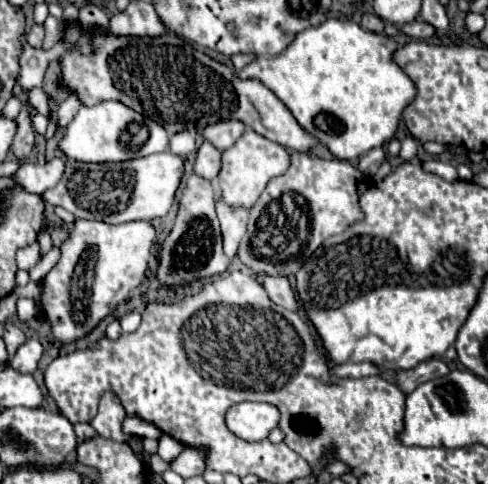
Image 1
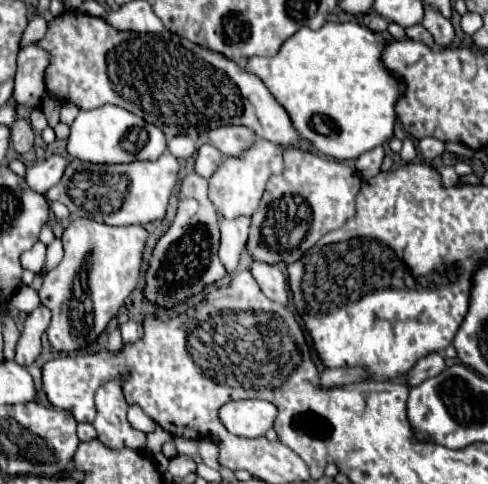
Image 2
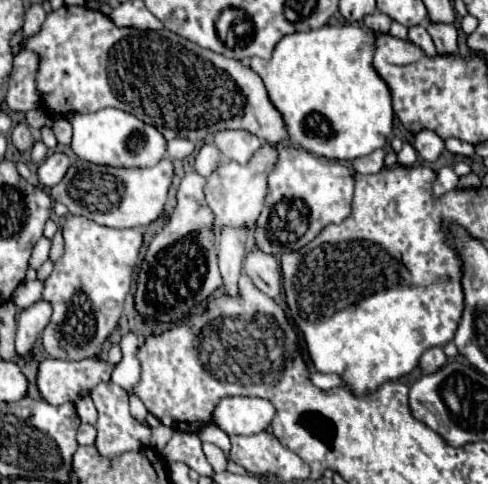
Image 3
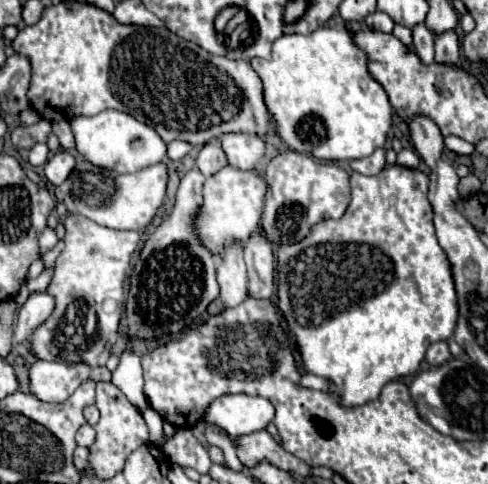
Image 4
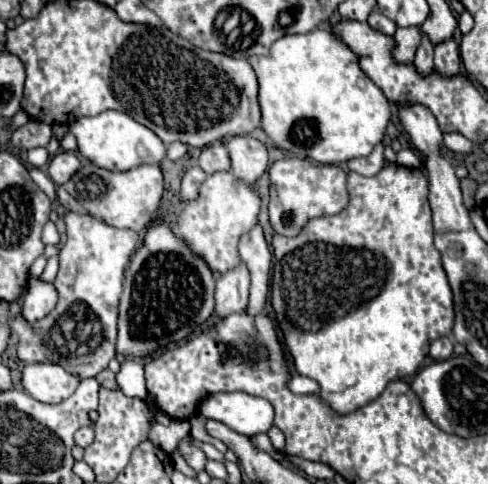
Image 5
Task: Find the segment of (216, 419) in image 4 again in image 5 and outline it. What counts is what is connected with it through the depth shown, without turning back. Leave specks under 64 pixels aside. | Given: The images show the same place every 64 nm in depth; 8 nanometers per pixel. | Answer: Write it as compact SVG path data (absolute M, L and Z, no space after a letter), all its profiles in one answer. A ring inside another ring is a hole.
M246 392L214 394L204 402L204 412L208 420L218 420L244 436L268 432L274 420L272 404Z

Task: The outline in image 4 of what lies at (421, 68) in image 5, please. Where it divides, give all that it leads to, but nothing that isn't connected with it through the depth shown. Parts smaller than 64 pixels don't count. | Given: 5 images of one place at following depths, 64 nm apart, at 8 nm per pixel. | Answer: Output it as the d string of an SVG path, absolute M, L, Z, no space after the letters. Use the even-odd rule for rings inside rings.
M418 24L412 28L412 38L414 38L414 50L422 58L422 62L424 64L434 62L434 36L432 36L432 32L424 24Z

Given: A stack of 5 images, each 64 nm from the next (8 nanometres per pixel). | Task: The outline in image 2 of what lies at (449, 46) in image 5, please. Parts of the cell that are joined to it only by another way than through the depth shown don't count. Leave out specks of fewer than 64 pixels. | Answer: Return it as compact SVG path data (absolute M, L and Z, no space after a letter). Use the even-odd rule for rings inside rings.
M428 4L424 8L422 26L430 30L430 34L434 36L434 42L438 46L442 46L442 48L448 46L452 42L452 38L454 38L454 28L452 28L450 20L444 18L444 16L440 16L440 12L436 12L436 8L432 8Z

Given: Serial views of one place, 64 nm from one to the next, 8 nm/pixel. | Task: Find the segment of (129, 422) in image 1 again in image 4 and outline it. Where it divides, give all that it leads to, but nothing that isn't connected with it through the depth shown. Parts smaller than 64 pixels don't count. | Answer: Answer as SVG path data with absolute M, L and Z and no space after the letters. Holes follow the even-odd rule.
M130 348L122 352L120 356L120 364L118 368L112 372L112 384L118 386L132 404L136 404L136 408L140 408L140 412L144 412L148 408L146 396L142 392L144 380L142 380L142 364L140 364L140 356L136 356Z

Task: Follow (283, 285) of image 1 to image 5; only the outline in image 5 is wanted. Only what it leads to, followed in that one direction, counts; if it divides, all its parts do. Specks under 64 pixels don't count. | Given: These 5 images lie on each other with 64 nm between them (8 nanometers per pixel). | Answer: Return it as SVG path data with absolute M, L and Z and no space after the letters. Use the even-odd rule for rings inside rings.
M256 224L248 234L240 238L240 258L250 270L250 304L248 314L258 314L264 310L270 296L270 270L272 270L272 252L266 244L260 224Z

